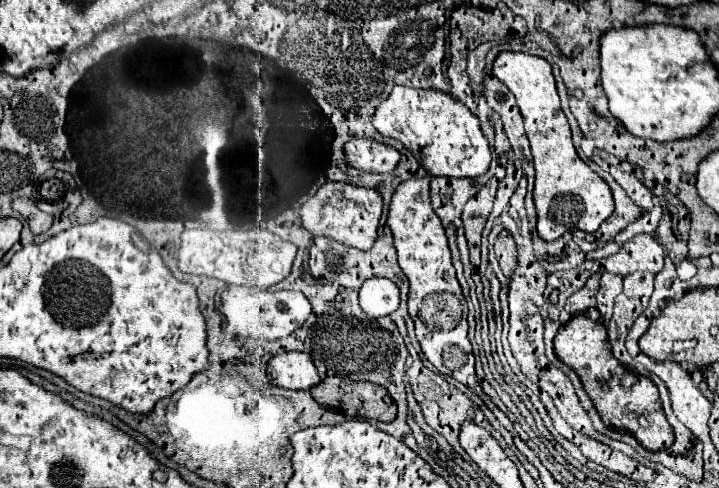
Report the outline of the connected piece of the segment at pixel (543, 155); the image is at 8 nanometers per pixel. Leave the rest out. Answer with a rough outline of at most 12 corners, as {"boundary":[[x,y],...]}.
{"boundary":[[546,59],[492,65],[530,139],[538,237],[594,233],[610,187],[578,157]]}

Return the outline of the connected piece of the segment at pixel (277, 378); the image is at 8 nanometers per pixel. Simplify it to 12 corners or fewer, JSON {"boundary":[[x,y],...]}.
{"boundary":[[278,353],[268,363],[272,385],[310,389],[320,383],[308,353]]}

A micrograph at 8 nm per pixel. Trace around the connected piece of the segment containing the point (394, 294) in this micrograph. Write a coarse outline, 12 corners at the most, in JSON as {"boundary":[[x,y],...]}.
{"boundary":[[372,277],[360,287],[360,307],[386,317],[400,305],[390,279]]}

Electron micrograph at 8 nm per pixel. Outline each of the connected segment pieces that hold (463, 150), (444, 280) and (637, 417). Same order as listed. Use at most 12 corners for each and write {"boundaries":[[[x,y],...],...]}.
{"boundaries":[[[394,87],[372,125],[432,175],[478,177],[478,119],[440,91]],[[428,179],[396,187],[386,225],[426,359],[480,389],[468,307]],[[572,317],[554,353],[606,427],[648,451],[674,431],[658,387],[614,359],[602,323]]]}

